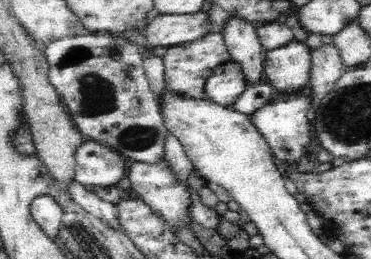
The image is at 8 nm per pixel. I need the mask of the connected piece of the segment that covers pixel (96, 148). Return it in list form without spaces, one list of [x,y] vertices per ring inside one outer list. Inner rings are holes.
[[[85,139],[76,149],[74,160],[75,181],[84,186],[99,185],[101,188],[107,188],[126,181],[126,159],[109,146]]]

